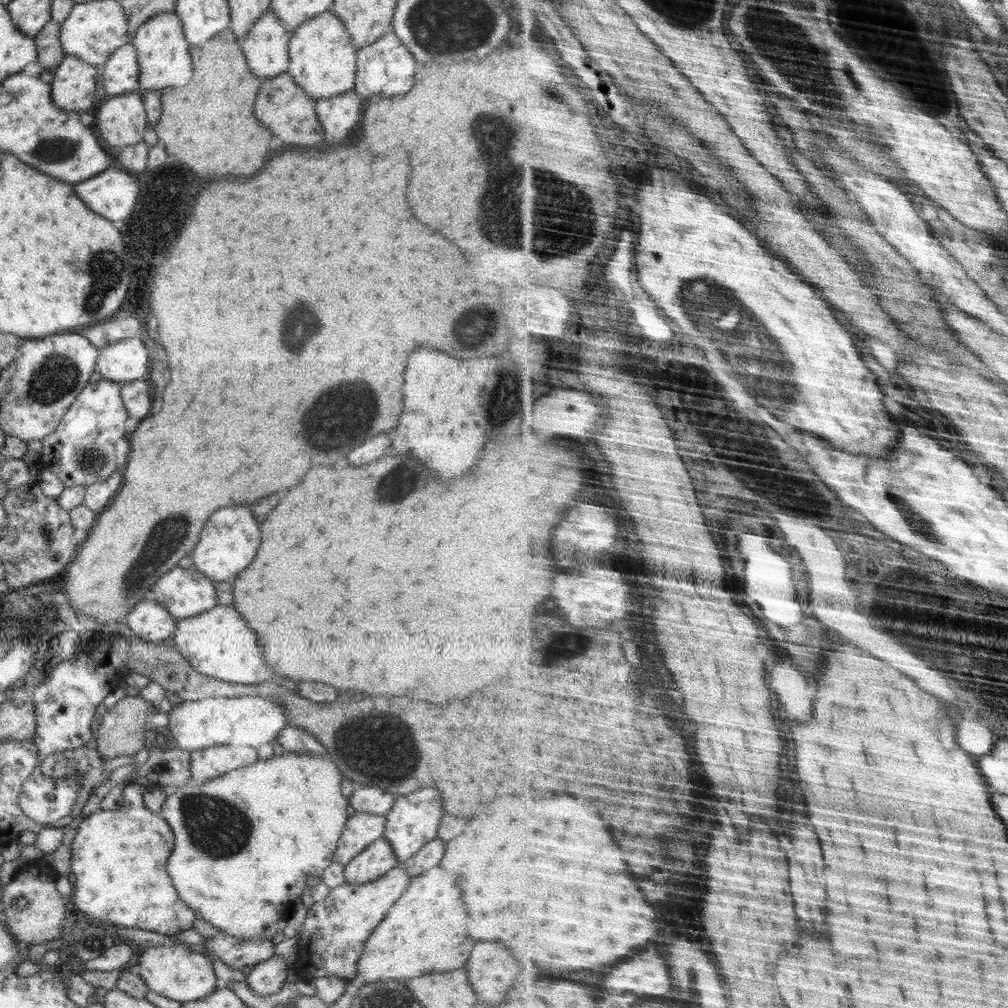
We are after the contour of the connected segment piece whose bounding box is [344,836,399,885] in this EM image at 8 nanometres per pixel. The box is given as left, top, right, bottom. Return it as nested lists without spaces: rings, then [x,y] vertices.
[[[386,837],[372,842],[345,865],[344,877],[352,884],[364,884],[378,879],[399,862]]]

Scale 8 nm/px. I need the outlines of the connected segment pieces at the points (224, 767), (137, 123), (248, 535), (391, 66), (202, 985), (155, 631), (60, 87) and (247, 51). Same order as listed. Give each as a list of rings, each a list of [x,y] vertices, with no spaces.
[[[218,745],[192,751],[190,754],[191,781],[203,784],[231,770],[251,765],[258,760],[256,749],[251,746]]]
[[[140,89],[102,99],[95,116],[94,129],[101,144],[109,151],[142,141],[148,123]]]
[[[226,506],[222,510],[216,510],[208,518],[200,534],[200,542],[197,542],[190,554],[192,565],[214,582],[231,581],[256,556],[258,547],[261,545],[260,526],[261,523],[256,522],[256,517],[248,506]]]
[[[392,30],[380,36],[376,42],[358,49],[356,60],[354,91],[365,101],[381,95],[403,95],[414,86],[414,76],[418,71],[419,64],[414,59],[414,55],[406,49],[406,45],[396,37],[396,33]]]
[[[184,945],[141,948],[133,962],[149,990],[166,998],[184,1003],[200,1000],[216,990],[216,974],[212,960],[202,953],[189,950]]]
[[[153,599],[138,602],[126,616],[126,625],[145,641],[170,640],[176,632],[177,620]]]
[[[66,54],[53,72],[52,101],[64,111],[86,112],[94,104],[94,92],[102,66],[90,65]]]
[[[268,9],[248,29],[241,49],[246,57],[250,73],[264,80],[288,71],[288,42],[291,33],[286,25]]]

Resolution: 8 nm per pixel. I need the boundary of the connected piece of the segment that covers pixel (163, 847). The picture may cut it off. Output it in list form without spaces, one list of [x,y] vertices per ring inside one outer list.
[[[127,785],[120,808],[100,809],[78,821],[70,860],[70,877],[74,886],[71,904],[74,904],[75,912],[84,912],[89,919],[98,919],[101,922],[108,920],[118,928],[133,927],[170,937],[193,929],[194,919],[199,916],[180,899],[176,887],[170,881],[166,864],[174,850],[174,833],[162,815],[152,812],[144,805],[143,792],[143,787]]]

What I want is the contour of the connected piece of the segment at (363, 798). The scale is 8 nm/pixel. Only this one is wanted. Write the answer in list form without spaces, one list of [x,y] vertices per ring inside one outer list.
[[[362,786],[362,788],[356,788],[352,797],[348,798],[348,802],[356,812],[386,816],[394,804],[395,798],[390,792],[385,792],[380,787]]]

